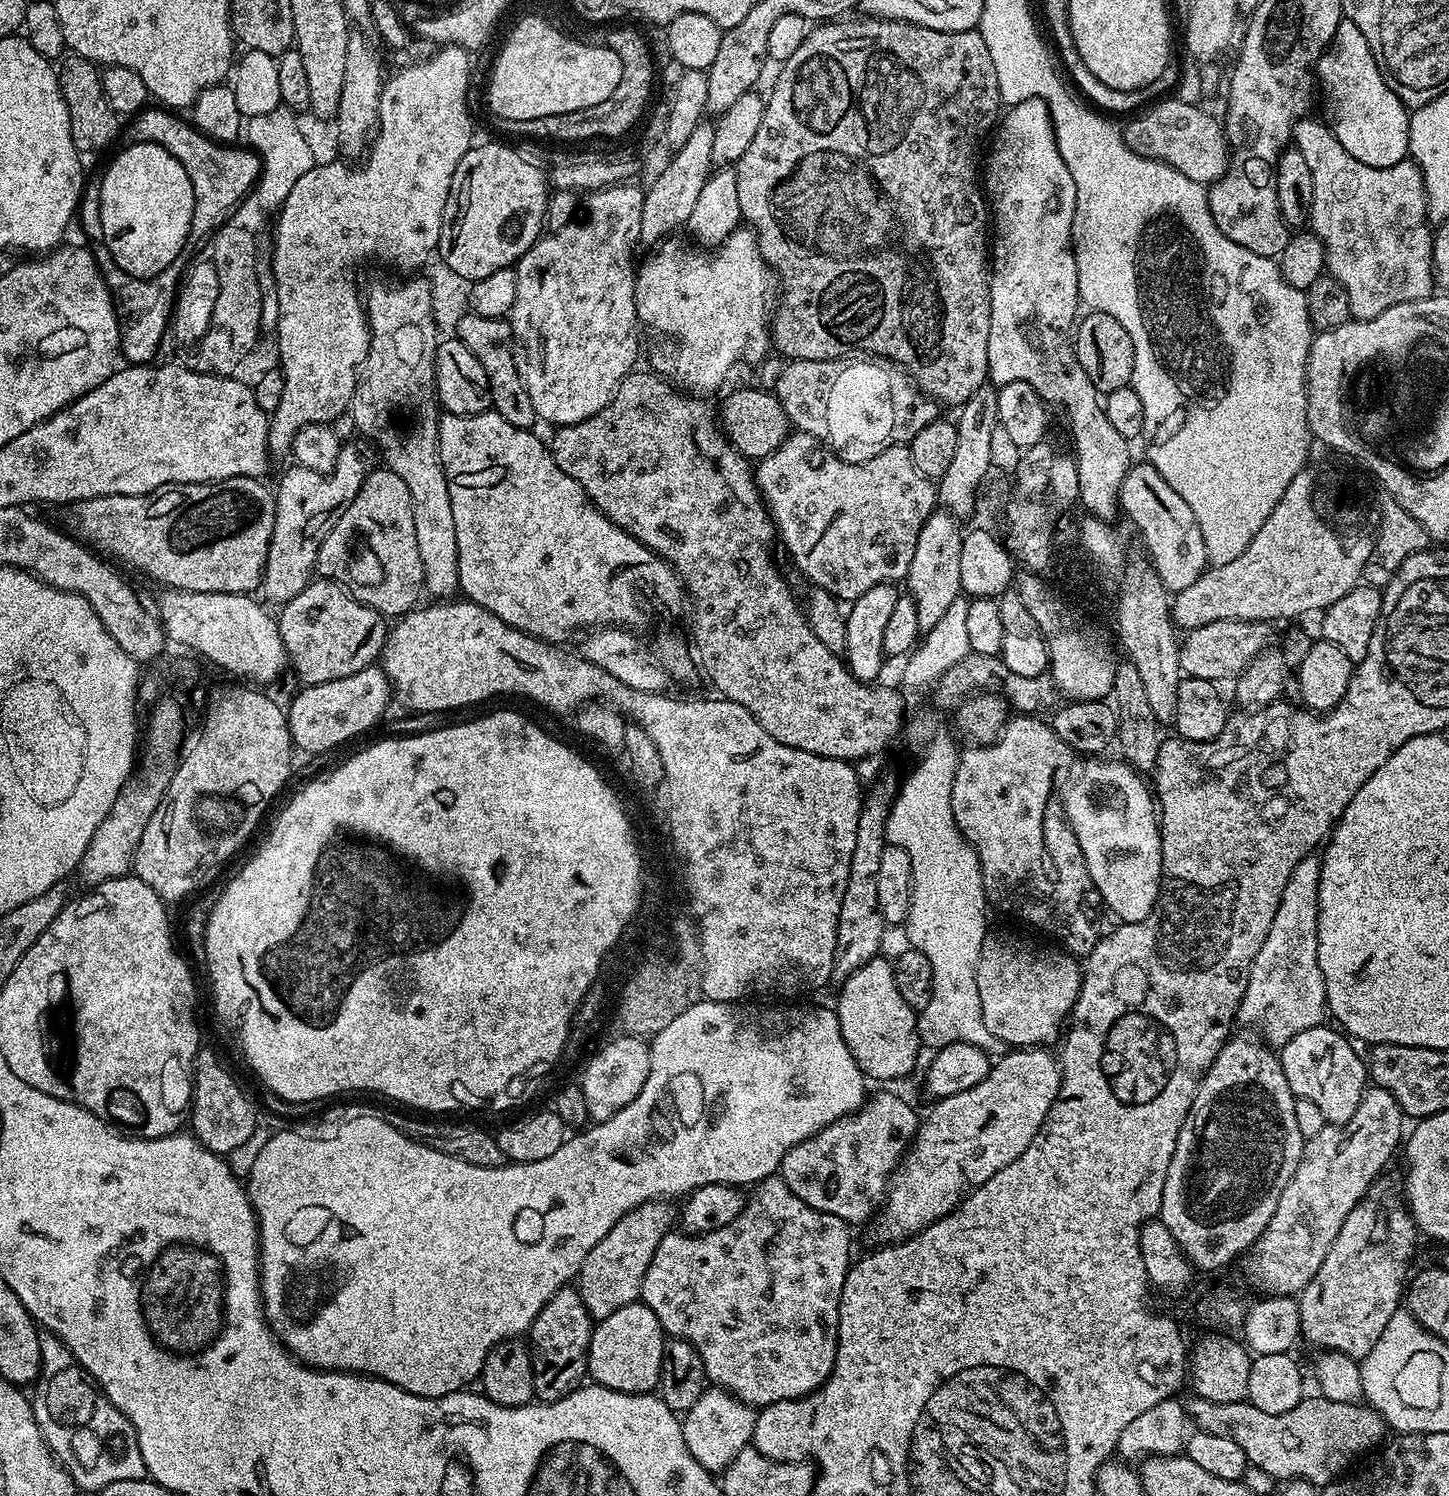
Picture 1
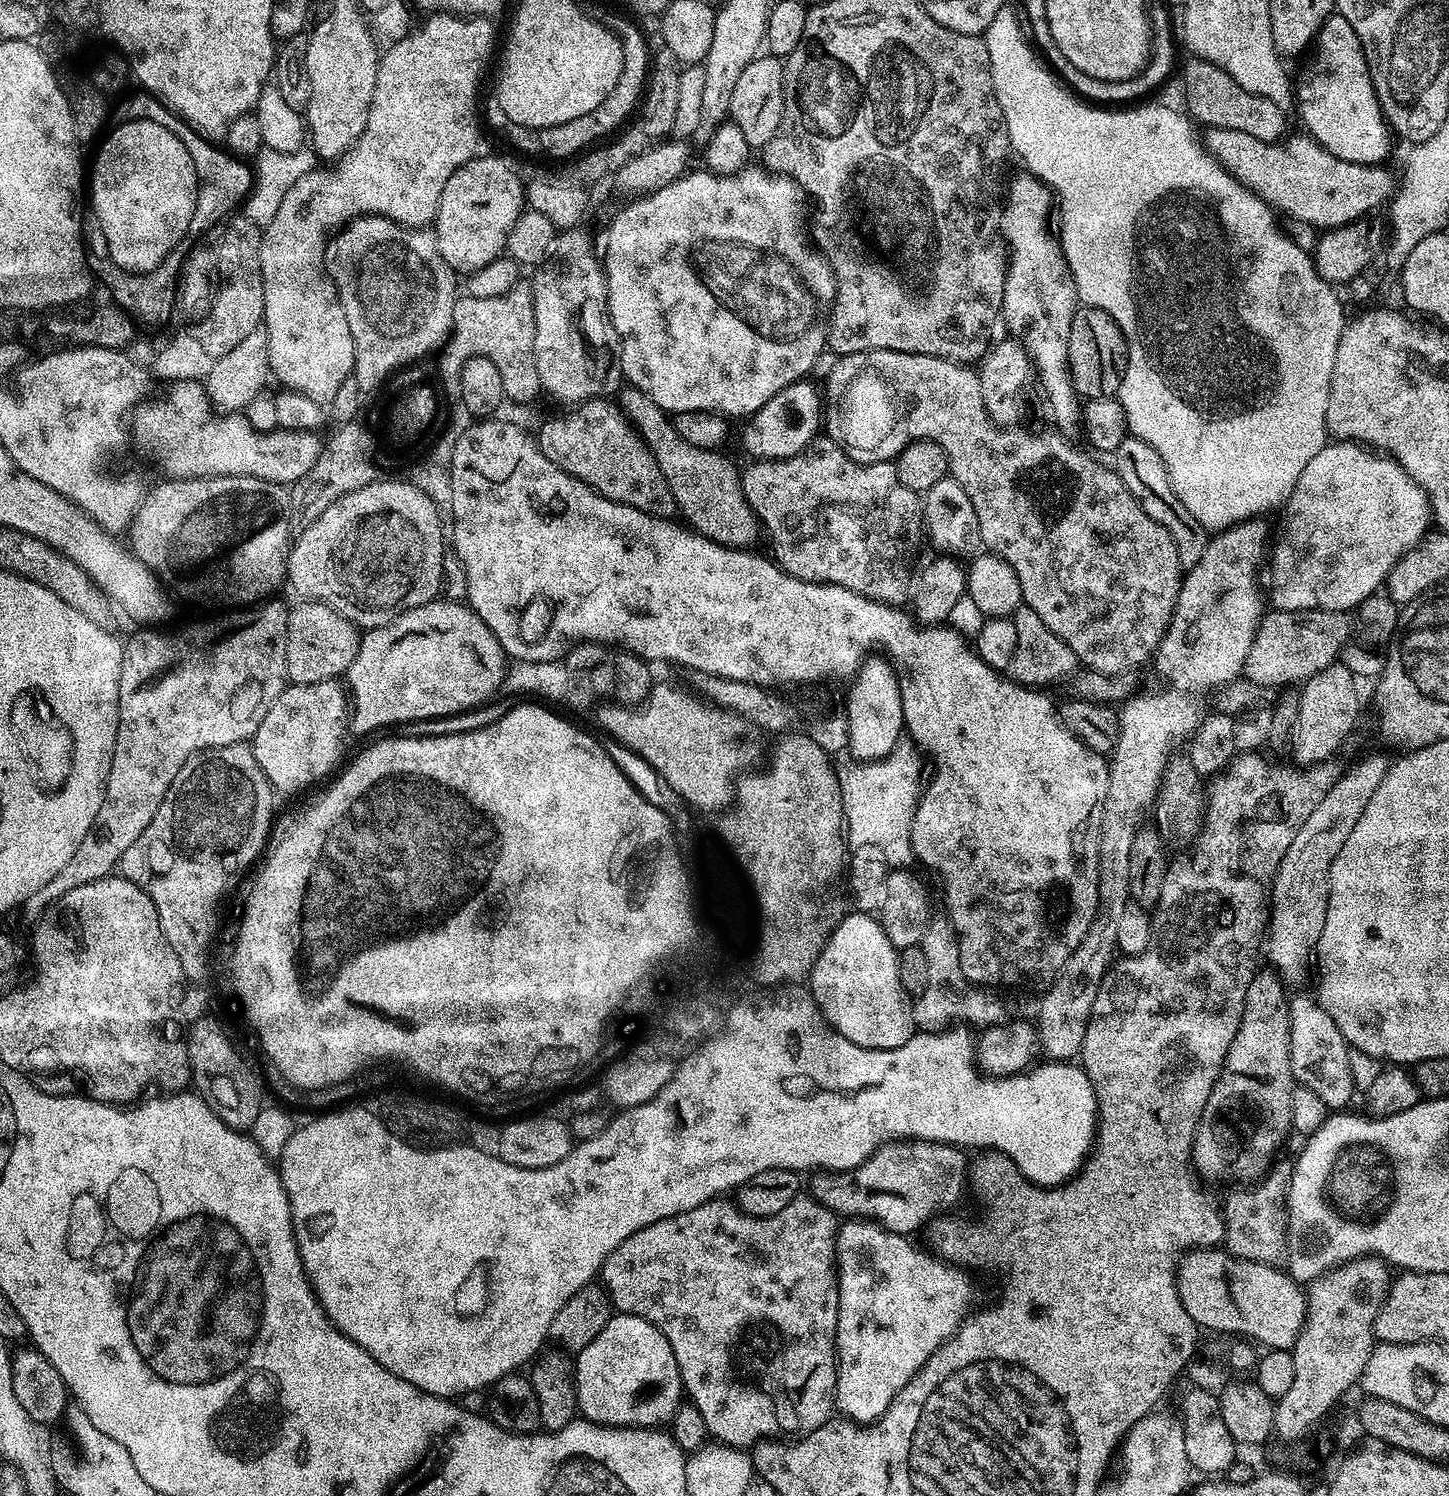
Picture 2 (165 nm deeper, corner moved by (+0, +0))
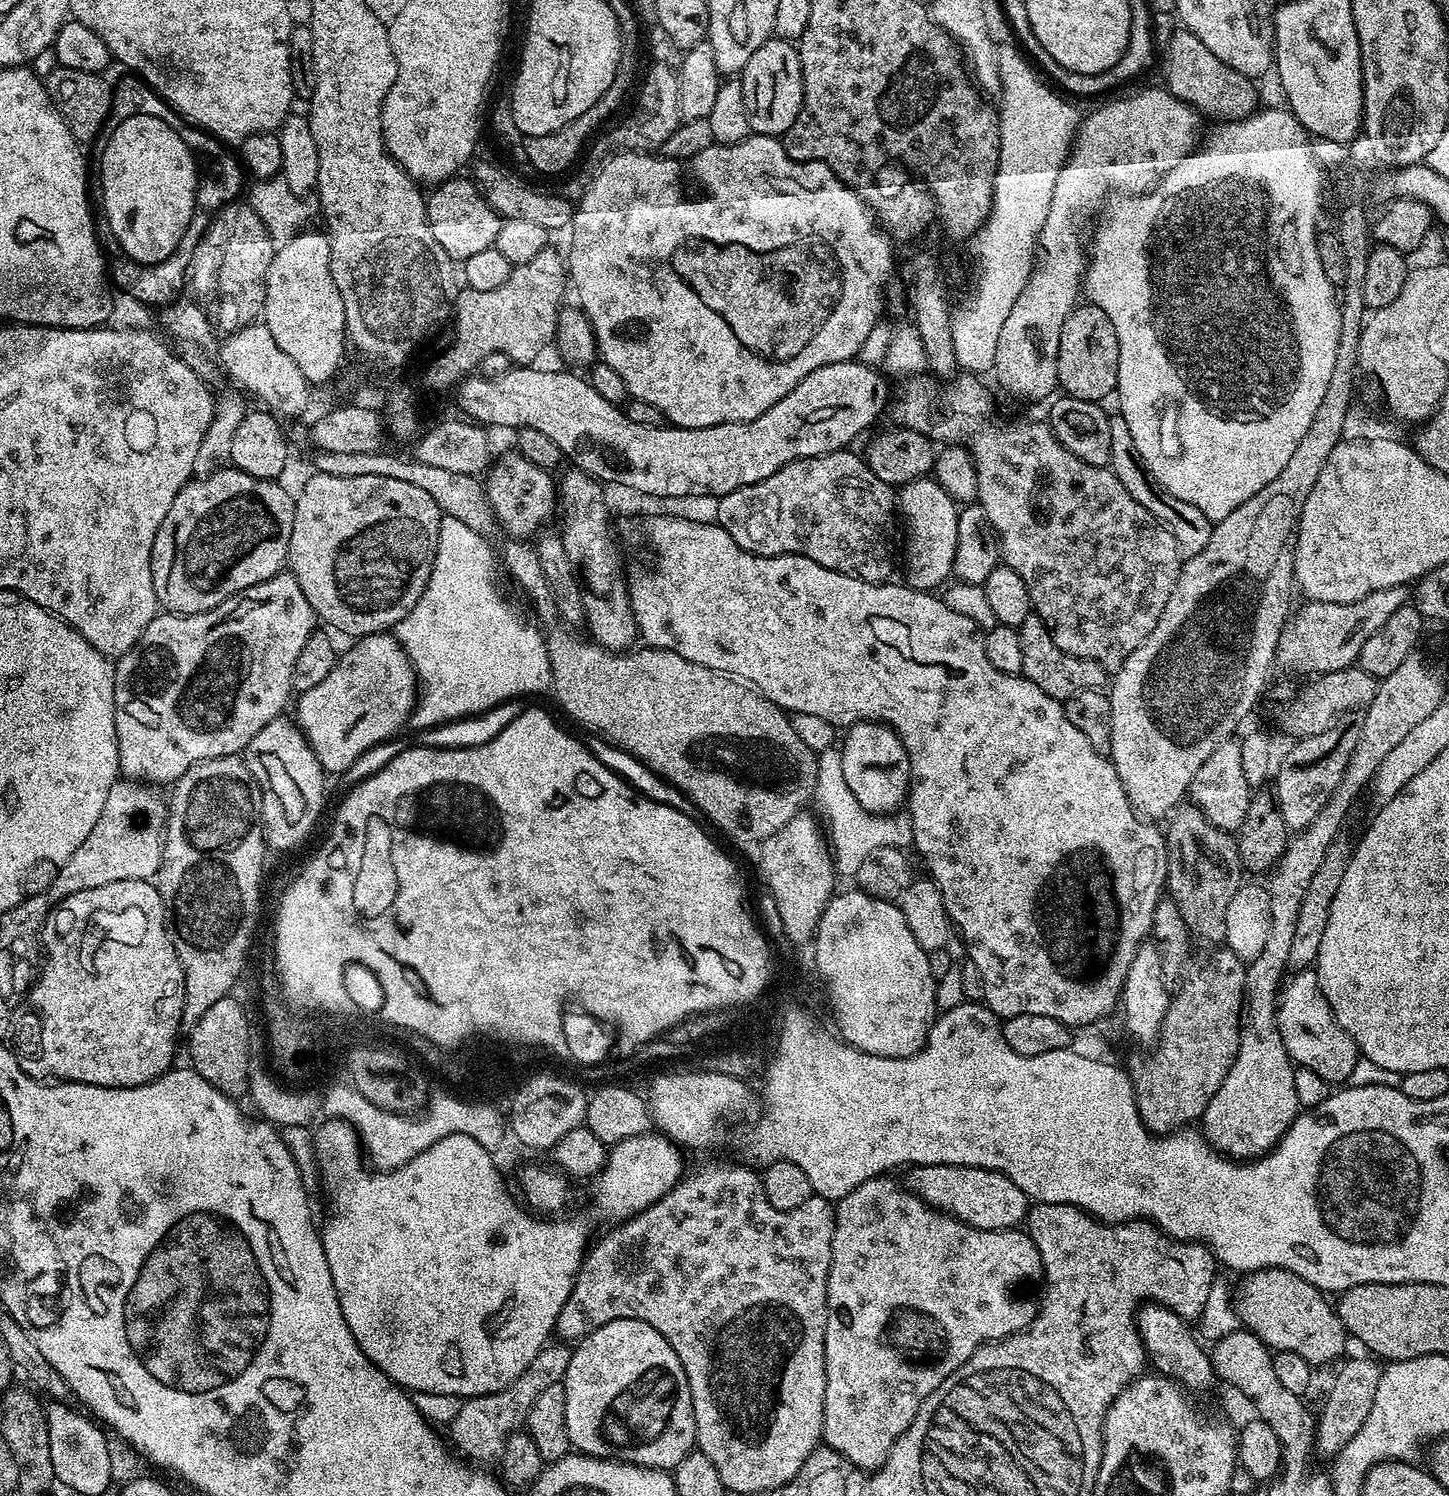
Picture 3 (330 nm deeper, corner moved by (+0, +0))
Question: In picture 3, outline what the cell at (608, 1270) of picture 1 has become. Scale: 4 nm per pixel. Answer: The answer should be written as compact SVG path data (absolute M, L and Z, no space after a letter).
M549 1343L536 1355L534 1362L530 1362L530 1366L526 1366L526 1370L522 1370L522 1374L518 1374L514 1382L510 1382L510 1386L494 1394L465 1399L464 1405L458 1411L458 1416L450 1423L453 1440L451 1443L455 1451L461 1457L480 1466L492 1466L488 1464L494 1463L495 1460L497 1463L503 1457L506 1442L511 1438L512 1433L521 1431L527 1425L530 1406L534 1406L538 1394L563 1381L571 1357L572 1348L567 1343Z

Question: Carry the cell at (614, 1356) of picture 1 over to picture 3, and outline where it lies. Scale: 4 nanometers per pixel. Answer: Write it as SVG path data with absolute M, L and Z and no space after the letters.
M641 1320L606 1322L572 1348L570 1366L566 1370L562 1383L566 1390L568 1442L577 1453L586 1456L622 1460L629 1464L640 1464L643 1468L675 1470L678 1464L682 1462L682 1458L686 1458L686 1454L693 1451L696 1443L696 1423L694 1422L694 1410L692 1409L692 1399L690 1398L690 1386L686 1382L686 1370L682 1370L682 1362L678 1362L678 1354L674 1354L670 1342L666 1342L666 1338L662 1338L662 1334L658 1334L658 1330L654 1330L654 1326L650 1326Z

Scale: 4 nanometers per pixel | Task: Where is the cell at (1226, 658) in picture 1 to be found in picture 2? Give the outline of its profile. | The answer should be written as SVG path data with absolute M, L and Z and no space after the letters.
M1265 611L1256 628L1256 637L1246 654L1243 675L1260 690L1280 690L1285 686L1297 685L1326 670L1326 666L1337 663L1340 649L1349 638L1350 616L1346 612Z

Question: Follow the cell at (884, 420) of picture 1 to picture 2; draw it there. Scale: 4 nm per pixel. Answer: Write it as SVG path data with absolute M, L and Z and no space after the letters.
M871 349L867 352L850 352L839 357L840 360L828 372L828 385L822 388L822 420L826 425L827 435L835 440L841 448L847 452L848 457L859 464L883 464L895 461L906 446L910 446L915 440L933 440L946 450L948 455L948 471L951 479L956 480L966 490L966 498L974 506L974 514L978 514L978 530L980 531L981 545L991 555L1000 556L1018 574L1018 582L1022 586L1022 601L1046 622L1046 626L1070 650L1074 650L1077 661L1089 672L1101 672L1107 676L1123 676L1131 673L1132 668L1144 664L1153 659L1157 648L1160 647L1162 638L1166 634L1168 624L1172 621L1174 606L1178 602L1180 593L1180 581L1182 569L1178 562L1178 550L1174 550L1174 538L1126 490L1122 478L1116 472L1115 467L1099 464L1095 455L1087 456L1080 448L1067 444L1063 435L1052 432L1023 432L1020 426L1000 426L986 414L986 408L982 402L982 388L977 369L972 366L955 364L942 358L934 358L926 354L910 354L909 352L895 352L894 350Z

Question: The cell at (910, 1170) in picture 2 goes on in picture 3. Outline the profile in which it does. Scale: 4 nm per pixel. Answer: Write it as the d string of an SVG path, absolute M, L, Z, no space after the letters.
M918 1164L907 1169L906 1187L918 1198L922 1198L932 1208L948 1216L956 1216L962 1222L978 1230L1006 1230L1025 1223L1030 1207L1030 1198L1002 1171L989 1168L972 1168L969 1164Z

